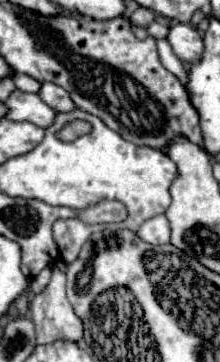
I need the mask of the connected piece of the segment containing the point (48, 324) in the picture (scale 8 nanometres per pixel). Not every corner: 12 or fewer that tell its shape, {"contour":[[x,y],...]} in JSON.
{"contour":[[66,274],[30,306],[38,344],[82,340],[82,320],[66,298]]}

